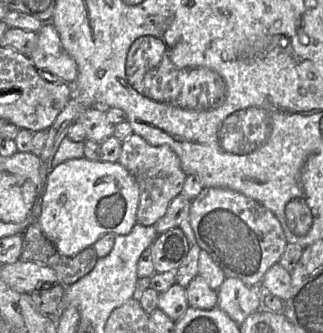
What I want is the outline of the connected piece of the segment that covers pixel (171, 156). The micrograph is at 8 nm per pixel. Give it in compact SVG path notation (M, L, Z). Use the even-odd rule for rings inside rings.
M137 134L122 142L119 163L134 177L139 187L137 223L153 226L167 211L170 203L181 194L187 175L177 154L168 146L152 146Z

